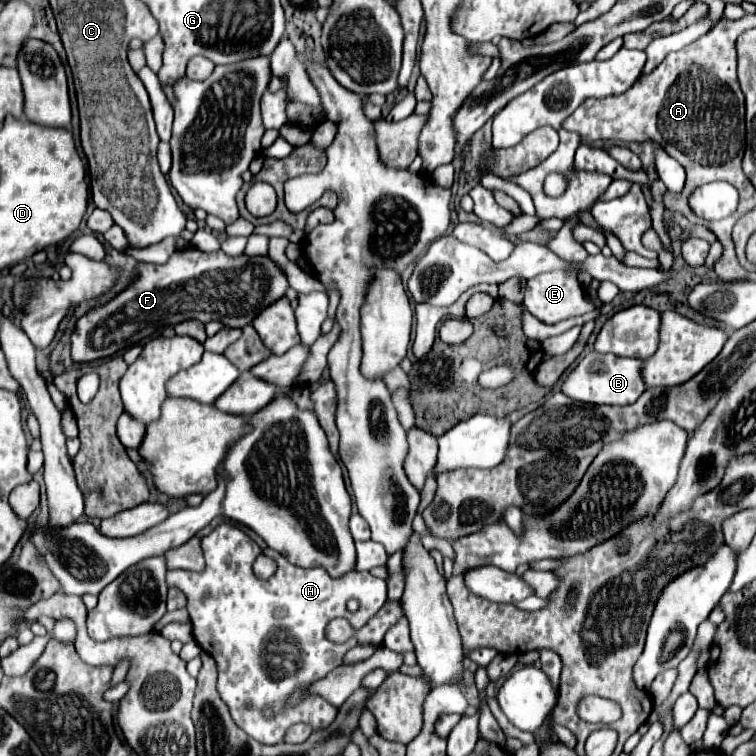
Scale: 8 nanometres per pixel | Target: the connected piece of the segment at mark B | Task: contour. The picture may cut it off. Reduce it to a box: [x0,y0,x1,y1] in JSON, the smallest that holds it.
[562,352,646,406]

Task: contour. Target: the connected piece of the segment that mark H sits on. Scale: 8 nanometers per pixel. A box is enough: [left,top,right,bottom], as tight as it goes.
[166,522,386,744]

